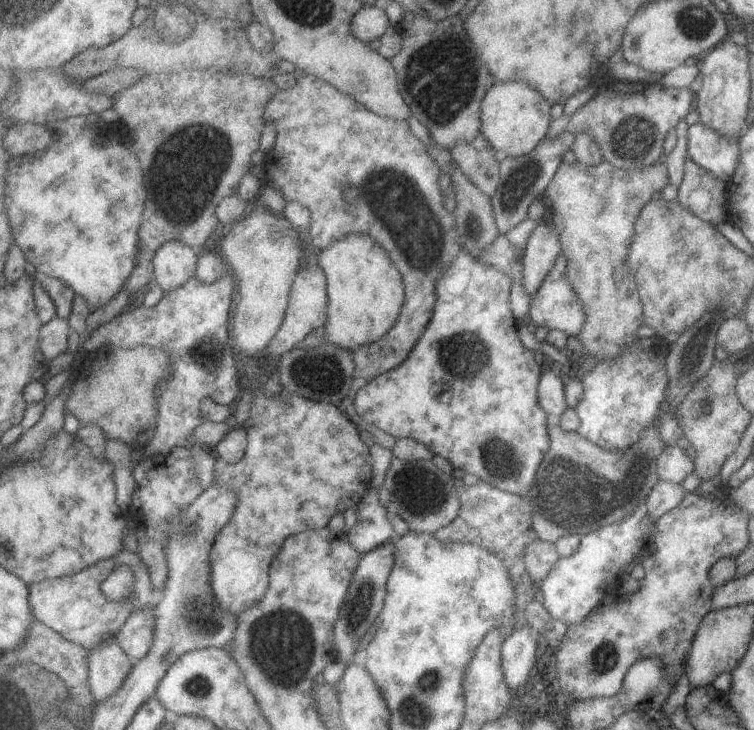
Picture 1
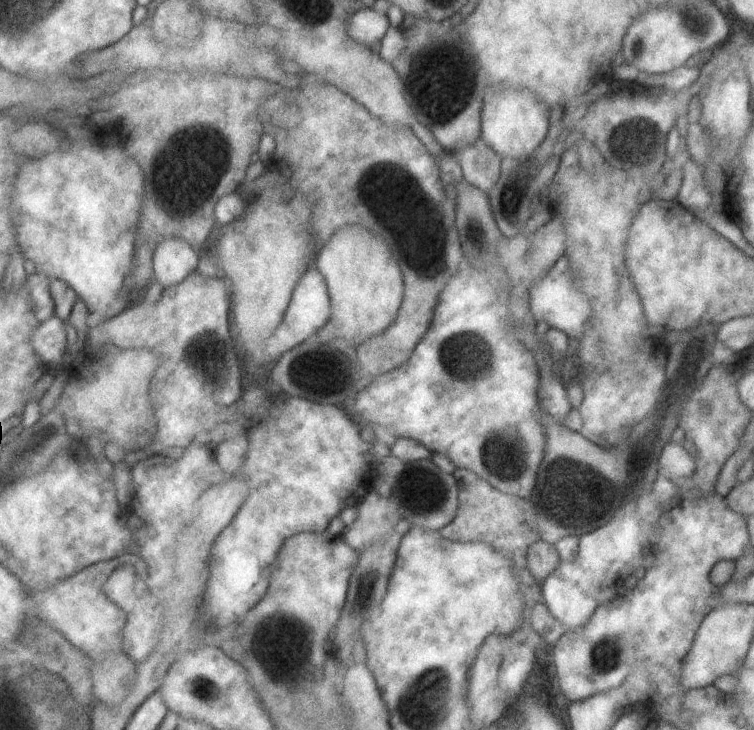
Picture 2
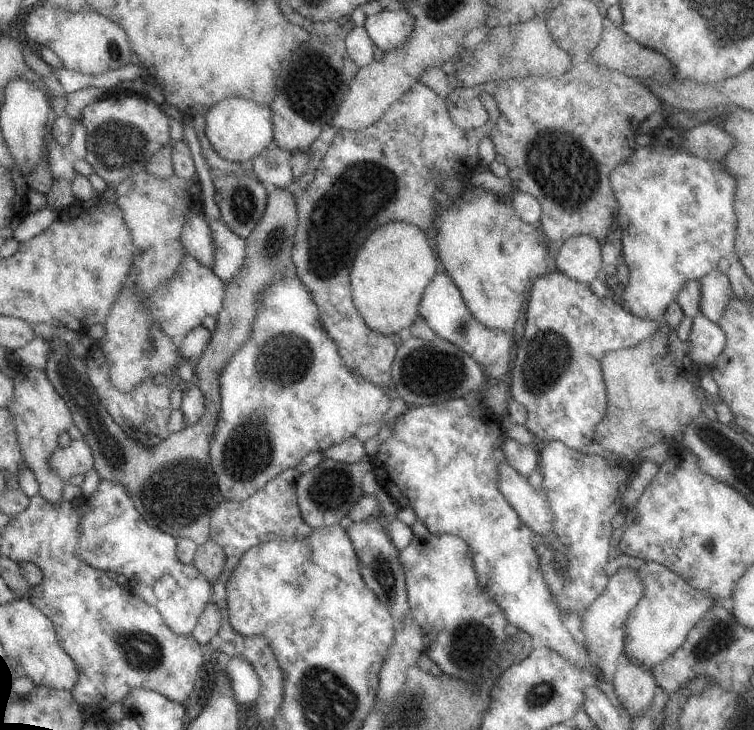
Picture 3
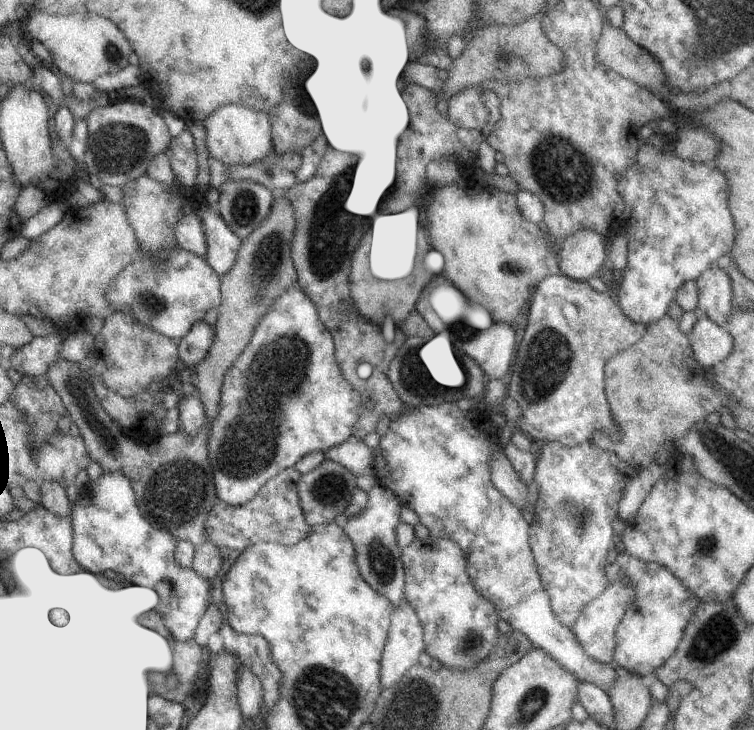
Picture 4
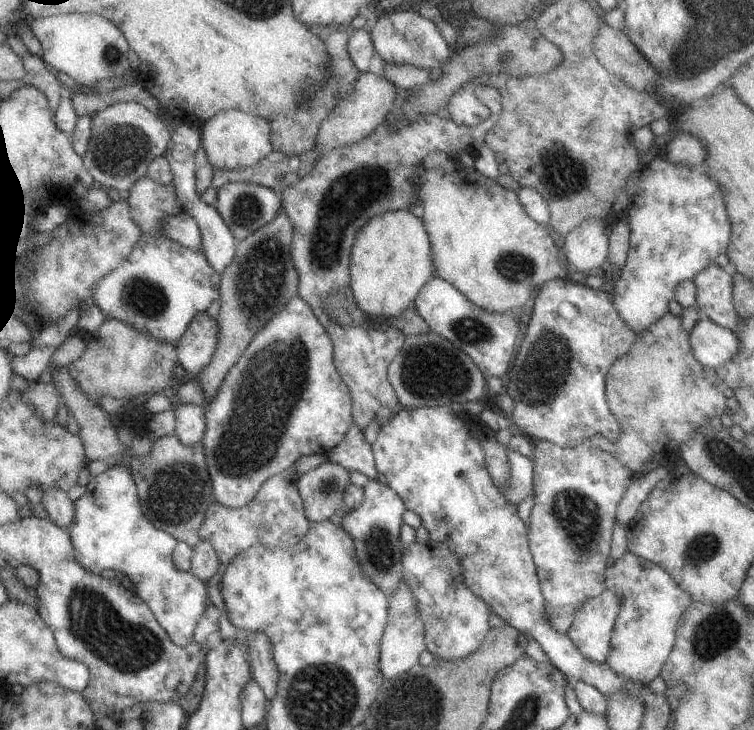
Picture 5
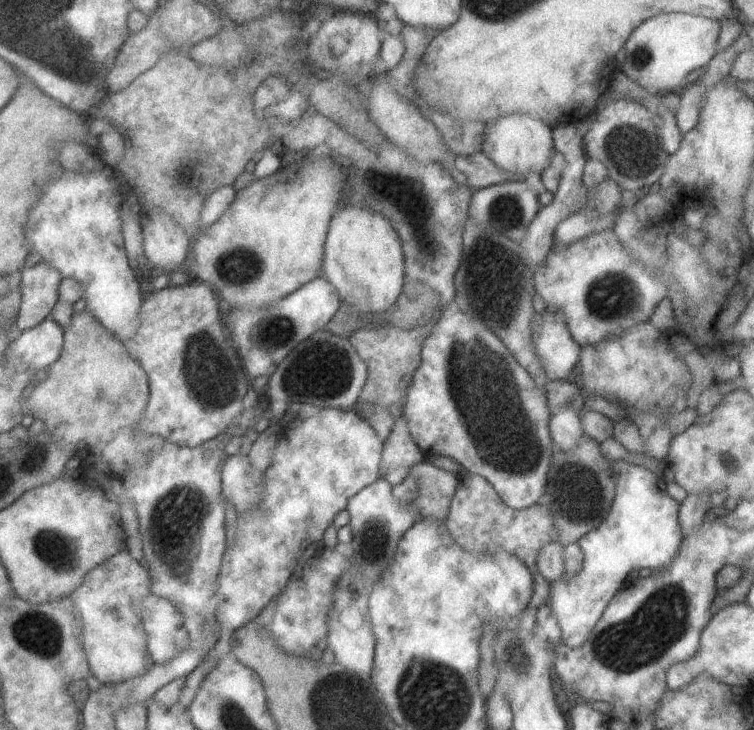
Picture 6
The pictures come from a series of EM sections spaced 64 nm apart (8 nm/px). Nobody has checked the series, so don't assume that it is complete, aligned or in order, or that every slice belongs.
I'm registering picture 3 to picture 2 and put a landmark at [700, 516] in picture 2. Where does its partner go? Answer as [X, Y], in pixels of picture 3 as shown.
[53, 516]

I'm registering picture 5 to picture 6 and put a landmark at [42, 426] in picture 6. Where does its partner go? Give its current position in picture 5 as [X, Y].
[711, 426]

